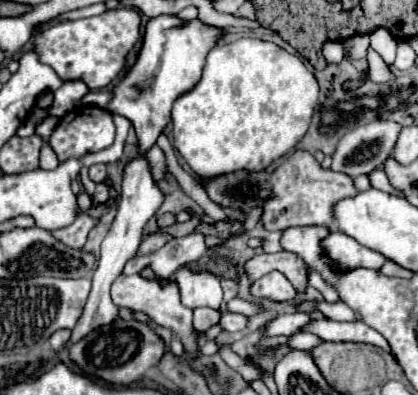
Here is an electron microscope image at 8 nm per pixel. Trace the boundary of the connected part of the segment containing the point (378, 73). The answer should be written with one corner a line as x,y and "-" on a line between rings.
369,48
367,60
369,60
369,70
367,70
367,74
369,74
369,78
371,78
373,82
381,84
381,82
393,82
393,80
395,80
395,74
387,68
387,64
383,62
383,58
381,58
373,48

